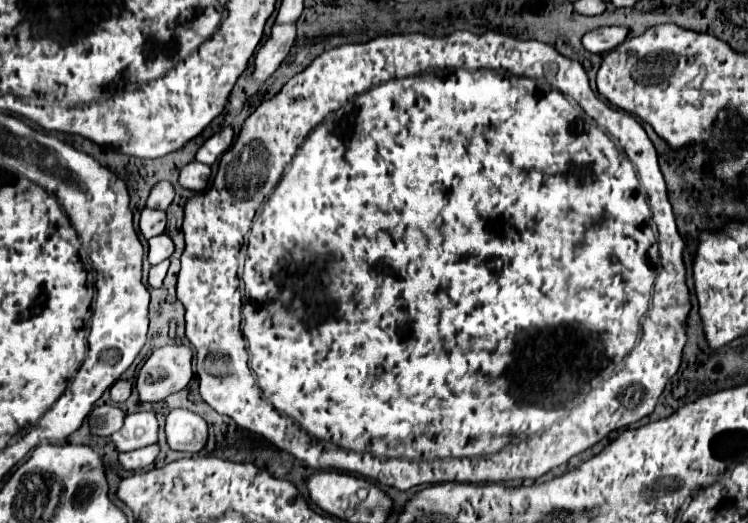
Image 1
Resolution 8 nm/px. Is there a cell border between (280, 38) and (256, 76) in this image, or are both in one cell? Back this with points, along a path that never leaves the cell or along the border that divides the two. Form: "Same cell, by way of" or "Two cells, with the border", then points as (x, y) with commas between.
Same cell, by way of (268, 57)

